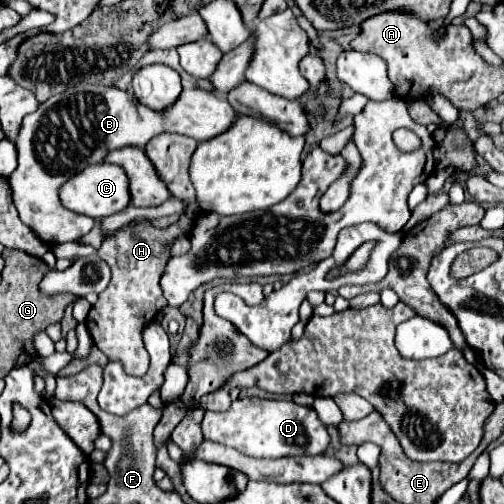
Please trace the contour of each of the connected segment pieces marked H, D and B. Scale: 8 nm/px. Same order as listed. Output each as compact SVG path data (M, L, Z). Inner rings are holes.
M185 215L165 229L157 229L149 223L131 223L125 229L107 235L101 249L97 251L109 263L113 277L109 287L99 295L99 301L89 311L87 329L95 345L111 361L123 361L127 373L143 375L149 367L149 355L143 347L141 329L151 323L157 313L161 313L161 309L167 305L159 287L159 277L167 259L171 257L169 243L179 235L187 235L191 225L193 219Z
M239 397L233 401L227 413L211 413L207 411L201 421L203 437L233 447L249 457L287 457L287 455L321 455L329 445L329 435L325 425L317 419L313 407L303 407L293 401L271 401L257 397Z
M77 85L77 87L67 89L65 93L53 95L45 103L41 103L35 113L25 117L23 127L19 131L19 137L15 141L17 149L19 149L19 165L11 173L11 191L13 191L13 201L15 201L15 207L19 211L19 217L37 237L41 237L41 241L45 241L49 245L77 241L91 231L91 227L95 225L95 219L71 213L59 201L57 189L65 181L69 181L75 173L83 171L87 165L101 163L105 159L105 155L113 149L121 149L127 145L135 145L135 147L143 149L151 137L165 133L165 131L167 133L181 133L181 135L193 137L197 141L207 141L207 139L227 131L231 127L231 123L235 121L235 117L237 117L237 113L231 109L231 105L227 103L225 97L217 97L217 95L203 91L203 89L197 89L197 87L183 89L181 95L177 97L177 101L173 105L169 105L169 109L163 109L163 111L153 111L153 109L141 105L135 95L121 91L117 87Z

